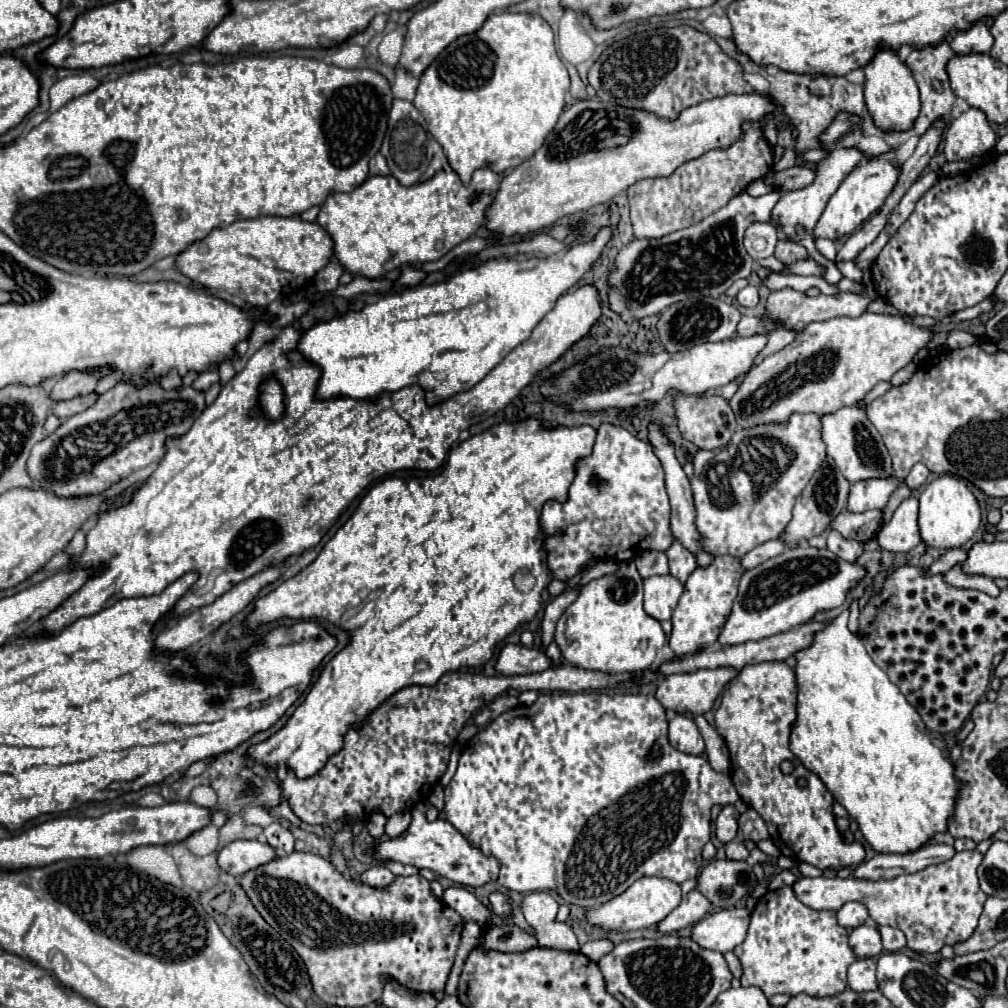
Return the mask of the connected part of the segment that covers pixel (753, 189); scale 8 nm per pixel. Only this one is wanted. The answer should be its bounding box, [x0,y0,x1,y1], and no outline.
[745,179,773,197]

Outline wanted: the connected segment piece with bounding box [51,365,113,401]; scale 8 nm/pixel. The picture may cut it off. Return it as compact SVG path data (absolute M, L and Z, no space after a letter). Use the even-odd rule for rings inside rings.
M111 365L89 369L89 371L69 371L63 377L59 377L57 383L51 387L53 399L63 401L63 399L71 399L71 397L77 397L77 395L93 393L99 379L107 377L109 373L113 373Z

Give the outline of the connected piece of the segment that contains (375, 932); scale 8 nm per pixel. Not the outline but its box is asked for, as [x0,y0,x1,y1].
[239,851,461,1007]

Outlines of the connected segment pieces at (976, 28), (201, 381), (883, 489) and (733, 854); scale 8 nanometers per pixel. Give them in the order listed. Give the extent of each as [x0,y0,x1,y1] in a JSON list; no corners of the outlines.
[[951,19,993,55],[193,371,219,389],[849,475,899,513],[725,841,749,859]]

